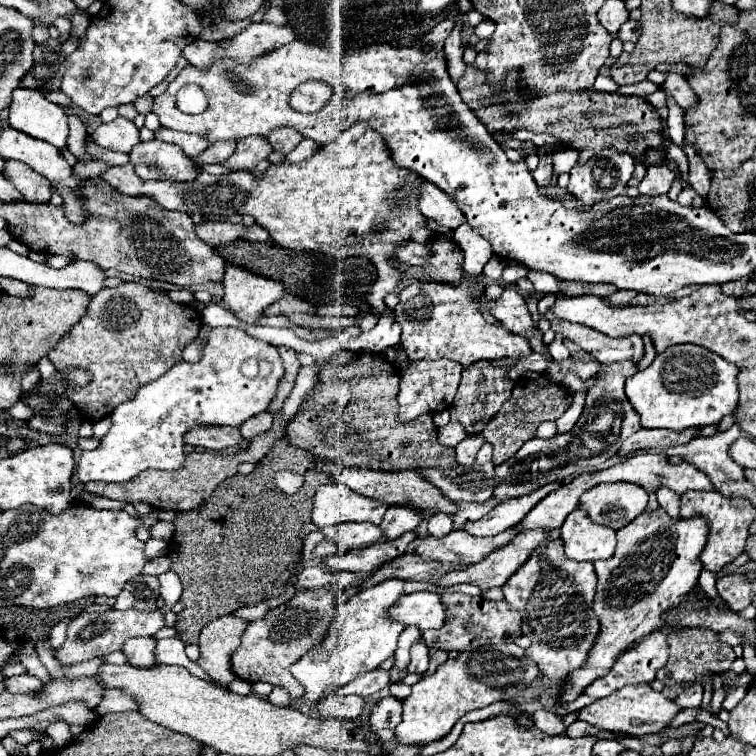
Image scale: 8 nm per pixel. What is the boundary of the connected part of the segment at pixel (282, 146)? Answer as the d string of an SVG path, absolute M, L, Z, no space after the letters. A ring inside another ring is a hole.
M282 126L282 128L272 128L270 134L268 134L268 140L272 144L274 150L280 150L284 154L292 152L300 142L302 142L302 134L294 128L288 128L288 126Z

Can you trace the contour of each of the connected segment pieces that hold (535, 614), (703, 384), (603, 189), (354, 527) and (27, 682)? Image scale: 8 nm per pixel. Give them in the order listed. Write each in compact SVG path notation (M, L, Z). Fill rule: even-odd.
M562 540L542 544L542 548L538 548L534 558L530 558L530 562L526 562L526 566L522 566L522 570L518 570L518 574L514 574L514 578L510 578L506 586L502 586L506 602L510 602L510 606L514 606L514 610L522 614L522 632L532 638L532 646L526 650L526 658L538 662L544 674L544 686L550 684L562 686L570 670L576 670L578 666L582 666L582 662L586 662L590 646L594 644L594 638L598 636L600 630L592 610L594 586L596 586L596 574L592 562L568 560L564 556Z
M670 346L662 354L656 354L652 366L634 374L626 380L626 396L634 410L642 418L642 428L670 428L682 432L686 428L702 428L710 424L718 424L724 416L732 414L738 406L738 376L740 368L736 364L718 358L718 354L710 350L702 350L700 346Z
M602 150L588 162L578 164L570 172L568 192L592 206L600 200L622 196L634 172L634 158L618 154L616 150Z
M342 522L328 526L322 530L326 538L334 540L338 546L338 552L348 552L352 548L364 548L370 544L376 544L382 540L382 530L378 530L376 524L370 522Z
M30 674L12 676L12 678L6 678L4 682L6 682L6 690L16 692L16 694L38 694L44 690L44 682Z

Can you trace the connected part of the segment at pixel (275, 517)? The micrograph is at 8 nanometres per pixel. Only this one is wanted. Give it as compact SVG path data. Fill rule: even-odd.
M286 438L274 444L274 450L270 450L256 466L256 470L248 476L236 474L234 478L228 478L228 482L222 482L196 510L188 512L176 512L176 532L168 544L168 558L170 558L170 570L176 572L182 580L184 592L180 602L184 604L184 610L178 614L176 630L180 632L178 638L184 644L198 644L198 634L206 622L212 622L214 618L222 614L236 612L244 606L254 606L262 600L268 600L272 596L278 596L286 592L286 588L296 580L296 576L302 572L302 542L304 538L318 530L318 526L312 522L312 500L316 490L322 484L332 484L334 480L326 476L322 470L316 468L316 456L310 450L292 446ZM278 470L294 470L304 476L304 486L298 494L284 494L274 486L274 474Z

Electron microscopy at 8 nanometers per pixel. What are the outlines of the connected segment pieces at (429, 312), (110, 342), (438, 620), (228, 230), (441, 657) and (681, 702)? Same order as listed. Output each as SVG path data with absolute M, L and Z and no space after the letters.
M414 282L400 292L400 304L394 308L396 320L402 326L402 348L410 360L448 358L468 368L480 360L522 358L532 354L526 338L518 338L508 330L488 324L478 312L478 298L486 286L474 282L468 286L448 286L444 282Z
M124 282L114 288L102 288L98 294L90 296L90 306L86 308L82 320L60 338L60 342L50 350L48 358L60 370L82 366L92 372L92 382L86 388L78 388L76 392L72 392L70 398L86 420L96 422L110 416L122 402L134 398L138 388L166 374L176 362L182 362L182 350L198 336L200 328L202 316L194 306L176 304L168 298L166 292L158 288L148 288L140 282Z
M434 592L404 594L392 608L390 616L406 626L416 624L420 630L442 628L446 622L446 606Z
M202 220L194 226L194 230L202 242L206 242L208 246L214 246L214 248L220 248L238 238L254 240L254 242L270 240L266 230L262 230L258 224L244 226L244 224L224 222L224 220Z
M432 648L430 650L430 663L429 663L429 668L428 672L426 672L426 675L431 675L444 660L448 658L448 652L442 652L442 650L436 650L436 648Z
M696 682L696 684L688 686L688 688L684 688L682 694L676 698L676 702L678 702L678 706L682 706L682 708L700 706L700 704L702 704L702 684Z

